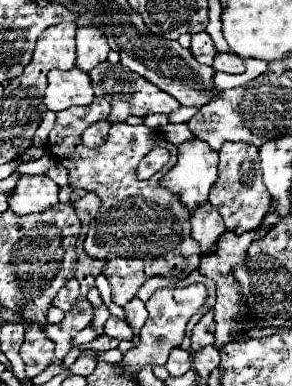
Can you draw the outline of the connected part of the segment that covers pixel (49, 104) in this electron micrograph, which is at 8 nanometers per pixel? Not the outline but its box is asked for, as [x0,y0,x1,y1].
[42,69,94,111]

